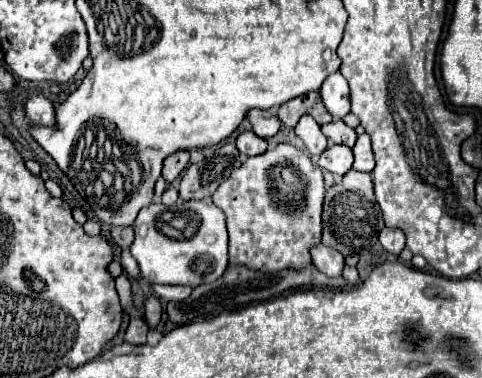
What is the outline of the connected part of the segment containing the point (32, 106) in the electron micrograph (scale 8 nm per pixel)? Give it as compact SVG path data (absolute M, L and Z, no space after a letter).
M32 94L26 104L24 104L26 116L32 118L32 122L36 124L44 124L44 126L54 126L54 106L48 98L44 98L42 94Z

